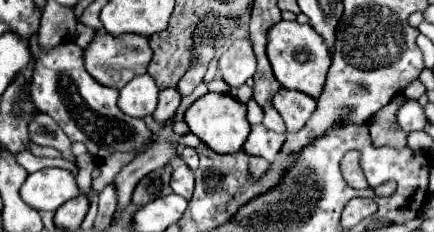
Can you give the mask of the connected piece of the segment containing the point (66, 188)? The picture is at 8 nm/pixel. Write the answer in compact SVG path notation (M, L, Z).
M40 169L24 181L20 197L36 211L56 211L62 203L78 195L78 185L66 169Z

